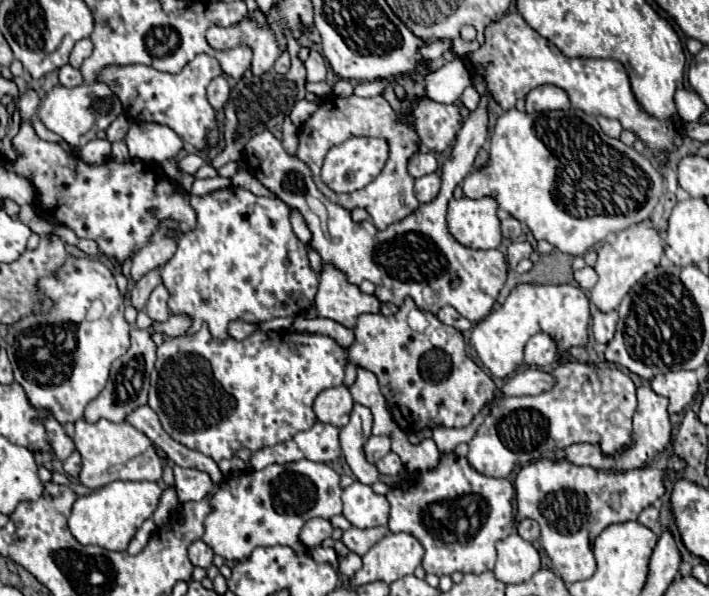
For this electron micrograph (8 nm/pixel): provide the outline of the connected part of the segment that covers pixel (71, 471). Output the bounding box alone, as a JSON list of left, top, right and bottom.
[63,451,81,479]

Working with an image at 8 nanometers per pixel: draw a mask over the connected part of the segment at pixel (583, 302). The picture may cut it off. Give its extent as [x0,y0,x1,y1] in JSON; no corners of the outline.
[471,285,589,379]

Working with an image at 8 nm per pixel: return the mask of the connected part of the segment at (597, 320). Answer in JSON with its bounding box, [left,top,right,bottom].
[593,311,617,343]

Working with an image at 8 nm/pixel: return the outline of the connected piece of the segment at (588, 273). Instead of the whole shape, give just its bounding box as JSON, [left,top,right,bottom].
[575,267,597,291]

